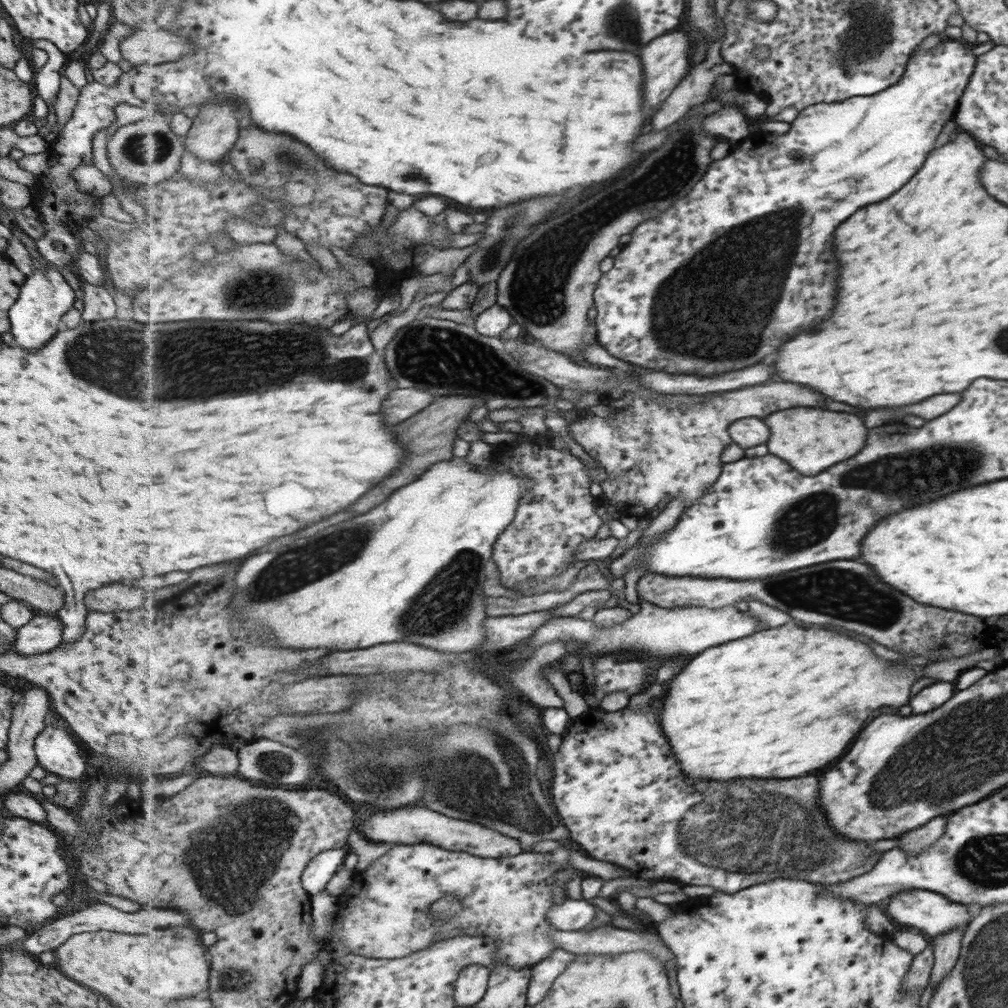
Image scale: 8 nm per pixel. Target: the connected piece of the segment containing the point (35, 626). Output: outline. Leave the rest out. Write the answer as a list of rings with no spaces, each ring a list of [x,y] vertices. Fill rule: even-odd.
[[[56,615],[35,616],[17,629],[15,645],[9,652],[26,656],[42,654],[63,642],[63,622]]]

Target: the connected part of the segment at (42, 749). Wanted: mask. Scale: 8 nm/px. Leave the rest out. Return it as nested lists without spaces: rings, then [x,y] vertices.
[[[63,721],[57,725],[44,724],[44,729],[35,738],[34,752],[40,767],[45,768],[48,774],[57,775],[63,780],[78,780],[86,770],[80,748],[69,735]]]

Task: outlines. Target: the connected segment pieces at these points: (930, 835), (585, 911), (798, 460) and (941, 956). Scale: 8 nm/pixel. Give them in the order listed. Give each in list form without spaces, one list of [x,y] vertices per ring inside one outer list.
[[[937,816],[927,825],[918,827],[898,837],[898,848],[906,852],[922,853],[932,848],[947,833],[948,816]]]
[[[586,898],[568,899],[561,905],[553,906],[549,912],[549,921],[553,922],[557,930],[582,931],[598,920],[598,912],[600,908],[587,902]]]
[[[816,408],[782,410],[766,418],[766,422],[770,422],[770,428],[774,430],[770,438],[770,452],[778,454],[780,458],[786,458],[802,474],[818,474],[836,462],[852,458],[864,448],[868,434],[866,426],[856,414]]]
[[[966,925],[933,938],[935,962],[929,976],[932,988],[938,988],[960,961],[961,942],[965,936],[965,928]]]

